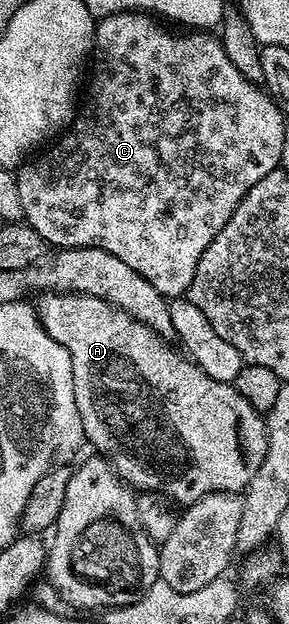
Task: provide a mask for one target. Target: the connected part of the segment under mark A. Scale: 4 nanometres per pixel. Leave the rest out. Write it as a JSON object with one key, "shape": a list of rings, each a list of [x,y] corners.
{"shape":[[[46,293],[39,298],[40,302],[35,302],[34,308],[36,310],[37,317],[40,318],[40,325],[50,335],[50,339],[54,339],[58,343],[62,343],[62,347],[66,347],[66,351],[70,355],[70,363],[72,364],[72,378],[74,379],[74,403],[78,403],[78,415],[82,419],[82,431],[84,432],[85,442],[90,446],[93,445],[95,452],[99,456],[105,457],[112,465],[112,469],[120,478],[131,485],[133,490],[143,491],[146,493],[159,493],[161,497],[167,499],[169,502],[175,503],[180,507],[187,507],[193,505],[198,499],[202,499],[206,495],[211,493],[235,493],[237,495],[243,494],[247,489],[250,479],[256,474],[256,469],[262,465],[262,459],[266,457],[266,447],[268,446],[268,426],[265,418],[254,407],[250,407],[250,403],[246,403],[246,399],[242,399],[242,395],[238,395],[235,384],[227,381],[219,381],[218,379],[210,379],[210,375],[206,375],[206,371],[202,371],[195,365],[192,358],[185,355],[179,348],[171,349],[169,342],[163,337],[159,337],[149,325],[143,325],[138,319],[134,319],[126,311],[117,309],[114,305],[107,305],[102,299],[97,297],[91,297],[89,293]]]}

